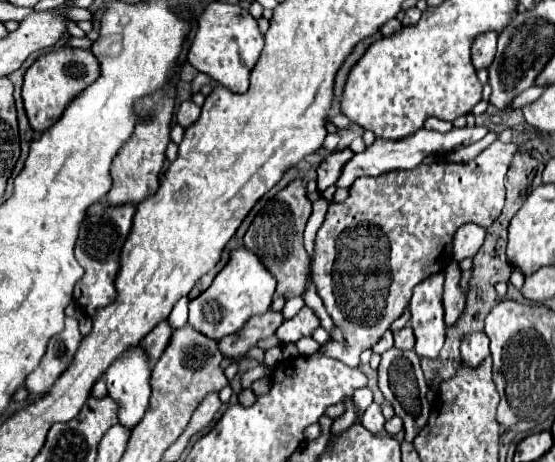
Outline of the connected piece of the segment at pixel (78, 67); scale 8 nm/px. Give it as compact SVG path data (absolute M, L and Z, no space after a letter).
M67 46L67 48L61 48L61 50L41 54L27 68L25 80L23 80L23 102L25 102L25 112L27 112L31 128L37 130L37 132L43 132L49 126L53 126L61 118L67 104L83 88L87 88L97 76L99 76L97 58L91 54L91 50Z

